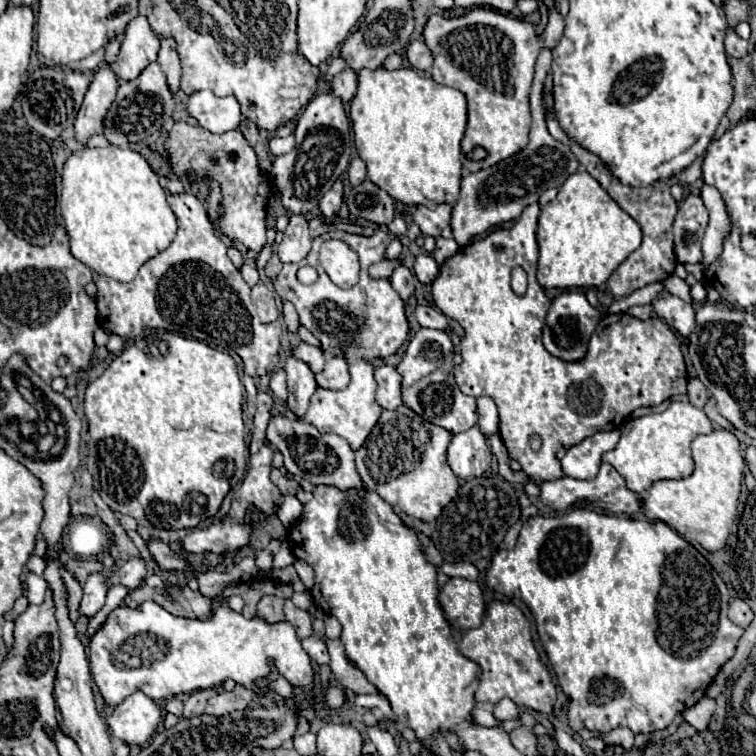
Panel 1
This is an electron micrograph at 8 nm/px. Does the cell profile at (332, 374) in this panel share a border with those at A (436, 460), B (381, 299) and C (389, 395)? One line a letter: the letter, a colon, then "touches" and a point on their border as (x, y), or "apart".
A: apart
B: touches (348, 371)
C: apart

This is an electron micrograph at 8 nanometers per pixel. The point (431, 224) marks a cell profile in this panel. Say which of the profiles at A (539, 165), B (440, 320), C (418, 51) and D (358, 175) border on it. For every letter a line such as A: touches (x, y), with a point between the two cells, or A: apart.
A: touches (451, 215)
B: apart
C: apart
D: apart

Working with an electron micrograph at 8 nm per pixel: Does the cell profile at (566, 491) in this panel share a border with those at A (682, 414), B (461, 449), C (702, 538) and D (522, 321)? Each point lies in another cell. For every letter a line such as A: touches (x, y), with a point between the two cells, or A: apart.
A: touches (622, 477)
B: apart
C: touches (641, 503)
D: touches (551, 479)

